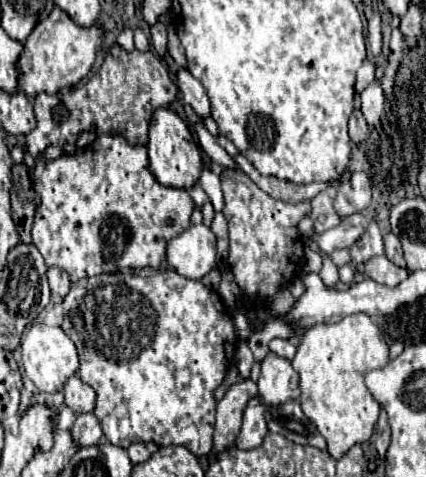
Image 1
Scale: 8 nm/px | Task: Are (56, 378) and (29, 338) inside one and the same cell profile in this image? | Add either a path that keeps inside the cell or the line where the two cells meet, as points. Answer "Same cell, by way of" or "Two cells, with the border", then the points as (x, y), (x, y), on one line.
Same cell, by way of (44, 359)

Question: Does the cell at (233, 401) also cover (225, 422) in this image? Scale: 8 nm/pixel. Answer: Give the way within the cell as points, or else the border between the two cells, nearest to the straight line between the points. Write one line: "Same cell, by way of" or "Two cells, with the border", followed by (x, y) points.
Same cell, by way of (224, 413)

